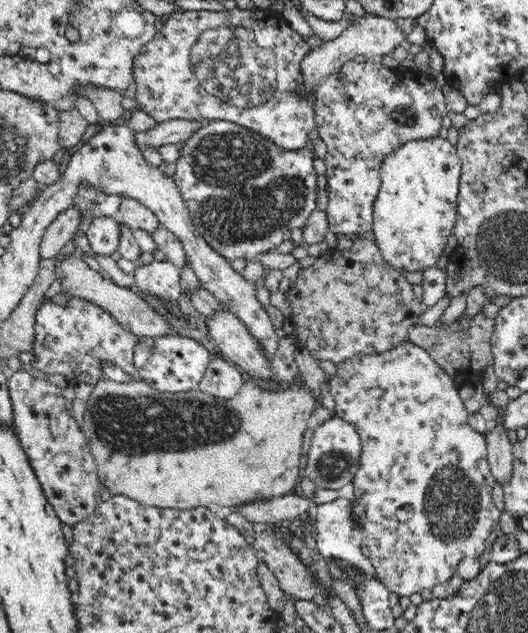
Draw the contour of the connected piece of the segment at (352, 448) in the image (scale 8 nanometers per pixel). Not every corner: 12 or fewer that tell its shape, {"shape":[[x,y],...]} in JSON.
{"shape":[[333,415],[315,429],[305,477],[317,489],[353,483],[360,434]]}

